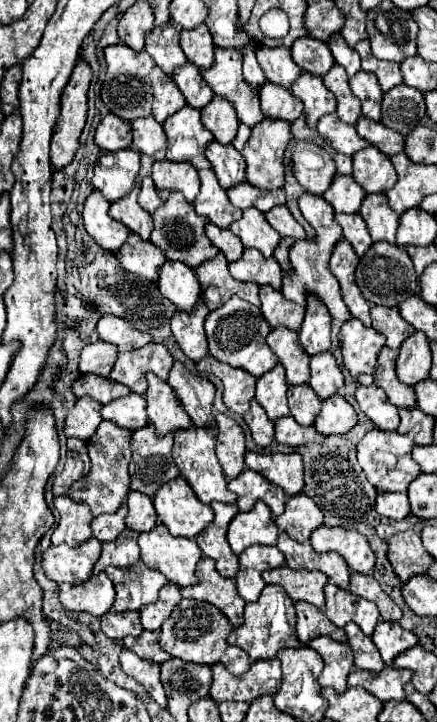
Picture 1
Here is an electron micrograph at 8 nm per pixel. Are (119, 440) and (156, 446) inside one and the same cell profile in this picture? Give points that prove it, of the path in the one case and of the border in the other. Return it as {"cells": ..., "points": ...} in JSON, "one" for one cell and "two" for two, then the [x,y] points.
{"cells":"two","points":[[130,491],[131,476],[129,475],[129,465],[132,461],[132,449],[130,446],[132,432]]}

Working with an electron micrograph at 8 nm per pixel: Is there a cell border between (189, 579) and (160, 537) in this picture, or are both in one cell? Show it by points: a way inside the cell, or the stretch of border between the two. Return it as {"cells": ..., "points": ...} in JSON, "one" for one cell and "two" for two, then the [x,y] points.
{"cells":"one","points":[[172,559]]}

